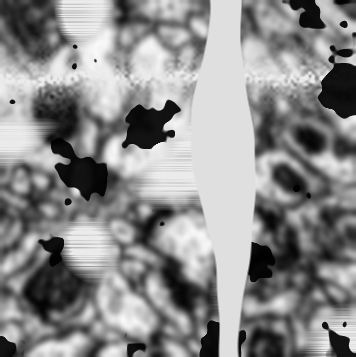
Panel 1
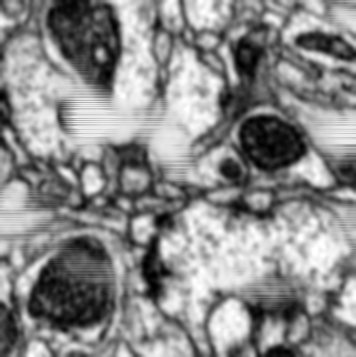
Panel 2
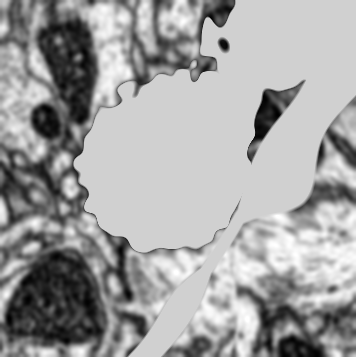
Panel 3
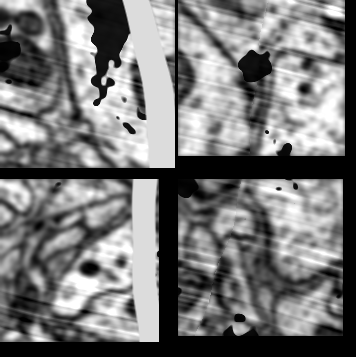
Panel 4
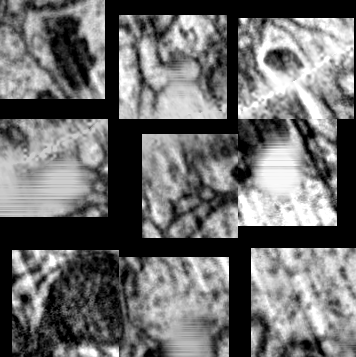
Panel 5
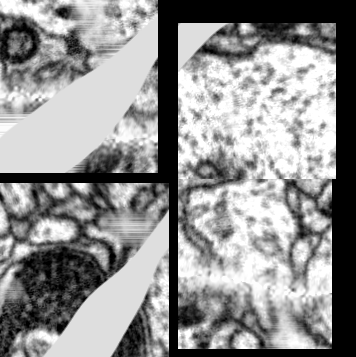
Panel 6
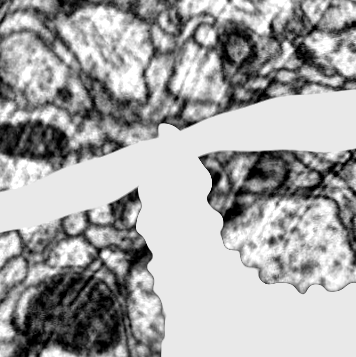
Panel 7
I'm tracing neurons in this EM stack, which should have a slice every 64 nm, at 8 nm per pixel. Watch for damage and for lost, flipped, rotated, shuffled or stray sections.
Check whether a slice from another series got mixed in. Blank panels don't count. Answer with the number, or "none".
4

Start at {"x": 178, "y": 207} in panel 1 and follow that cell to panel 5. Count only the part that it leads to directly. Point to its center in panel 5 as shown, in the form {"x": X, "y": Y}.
{"x": 185, "y": 205}

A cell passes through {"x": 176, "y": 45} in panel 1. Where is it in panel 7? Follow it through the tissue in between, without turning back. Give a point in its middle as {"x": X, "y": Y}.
{"x": 206, "y": 36}

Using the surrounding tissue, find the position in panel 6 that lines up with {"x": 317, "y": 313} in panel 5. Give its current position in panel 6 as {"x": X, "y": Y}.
{"x": 291, "y": 161}

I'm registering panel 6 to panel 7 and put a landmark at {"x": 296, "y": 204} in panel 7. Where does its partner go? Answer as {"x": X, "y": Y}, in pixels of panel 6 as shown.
{"x": 304, "y": 49}

